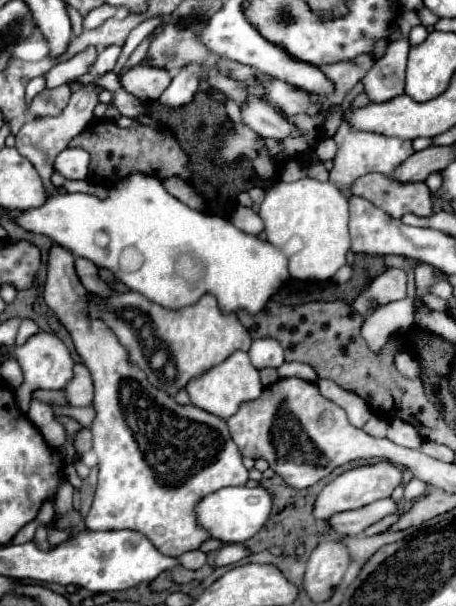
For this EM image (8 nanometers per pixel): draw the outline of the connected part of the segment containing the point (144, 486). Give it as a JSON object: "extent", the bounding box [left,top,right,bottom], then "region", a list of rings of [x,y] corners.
{"extent":[43,244,247,556],"region":[[[55,244],[49,248],[47,282],[43,298],[69,330],[77,354],[89,368],[95,386],[95,418],[91,422],[91,434],[93,452],[99,460],[99,484],[95,490],[91,510],[85,518],[85,526],[89,530],[137,530],[145,534],[167,556],[179,556],[183,552],[197,550],[205,540],[209,540],[209,532],[197,528],[195,524],[193,508],[197,506],[197,502],[209,492],[215,492],[225,486],[243,486],[247,482],[247,468],[241,462],[239,448],[231,440],[223,418],[195,406],[179,406],[165,392],[151,386],[145,374],[125,360],[127,350],[119,344],[115,334],[101,320],[91,320],[85,316],[87,290],[79,282],[73,262],[75,256],[67,248]]]}

